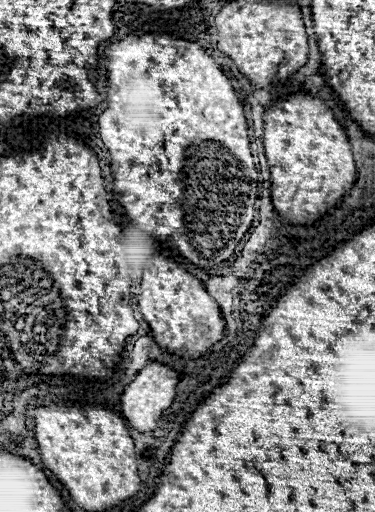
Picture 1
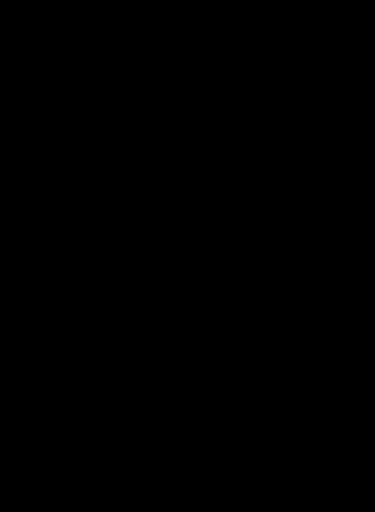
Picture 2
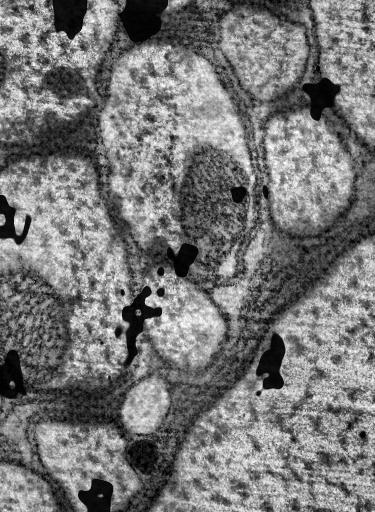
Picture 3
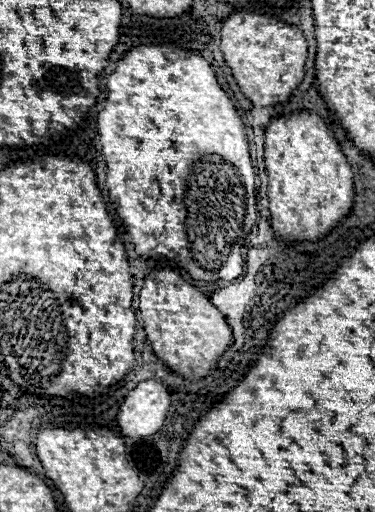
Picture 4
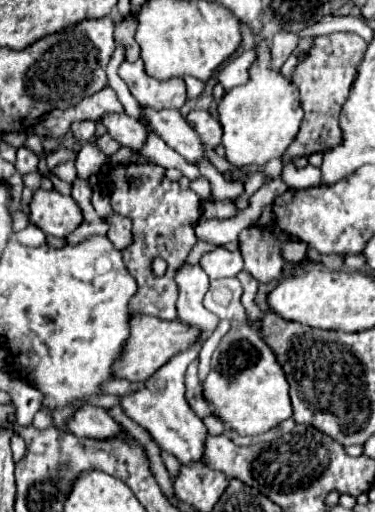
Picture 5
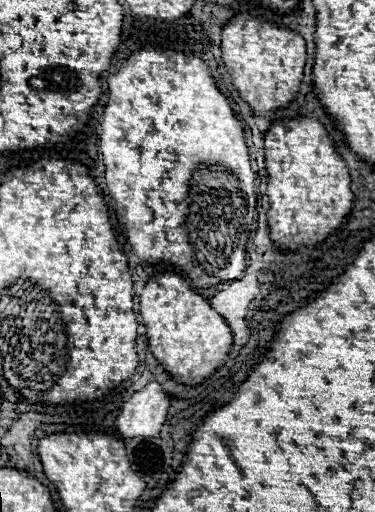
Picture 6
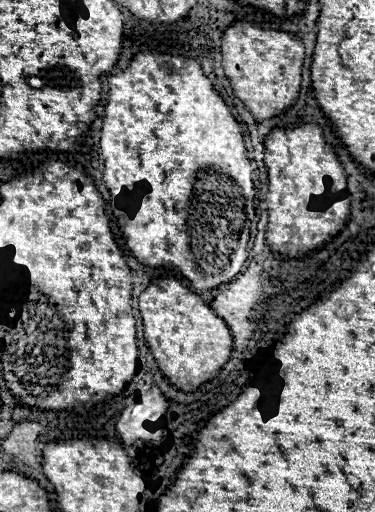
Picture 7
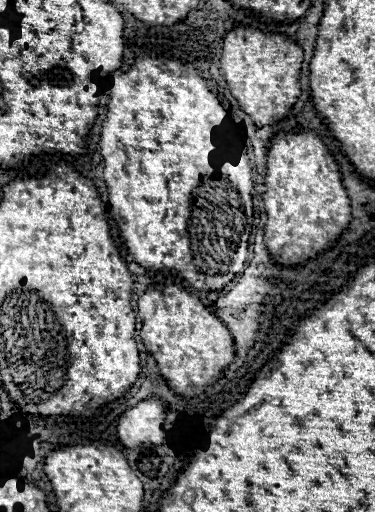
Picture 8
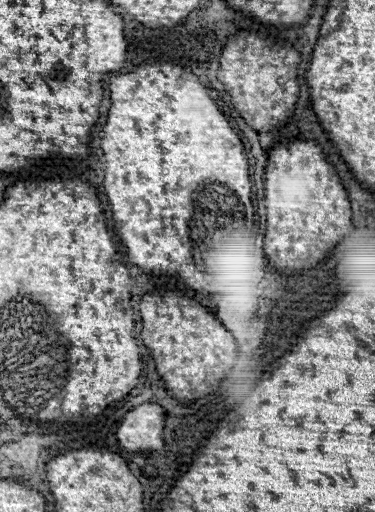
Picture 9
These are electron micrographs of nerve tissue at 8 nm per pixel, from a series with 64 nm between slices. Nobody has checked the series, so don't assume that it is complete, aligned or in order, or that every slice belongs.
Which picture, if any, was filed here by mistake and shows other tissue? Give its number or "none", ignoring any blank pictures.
5

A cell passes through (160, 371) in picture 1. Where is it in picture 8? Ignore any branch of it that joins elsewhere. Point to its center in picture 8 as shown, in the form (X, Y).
(143, 423)

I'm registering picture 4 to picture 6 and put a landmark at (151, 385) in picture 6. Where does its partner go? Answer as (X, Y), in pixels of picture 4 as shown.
(151, 385)

